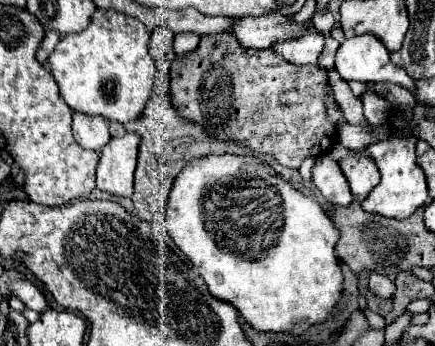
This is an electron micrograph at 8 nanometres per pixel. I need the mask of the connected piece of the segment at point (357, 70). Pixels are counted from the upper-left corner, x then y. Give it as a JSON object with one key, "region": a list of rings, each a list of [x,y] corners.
{"region":[[[356,35],[346,39],[336,53],[336,71],[342,79],[362,81],[362,83],[396,83],[406,89],[412,89],[412,79],[390,63],[390,53],[382,47],[382,41],[374,35]]]}

